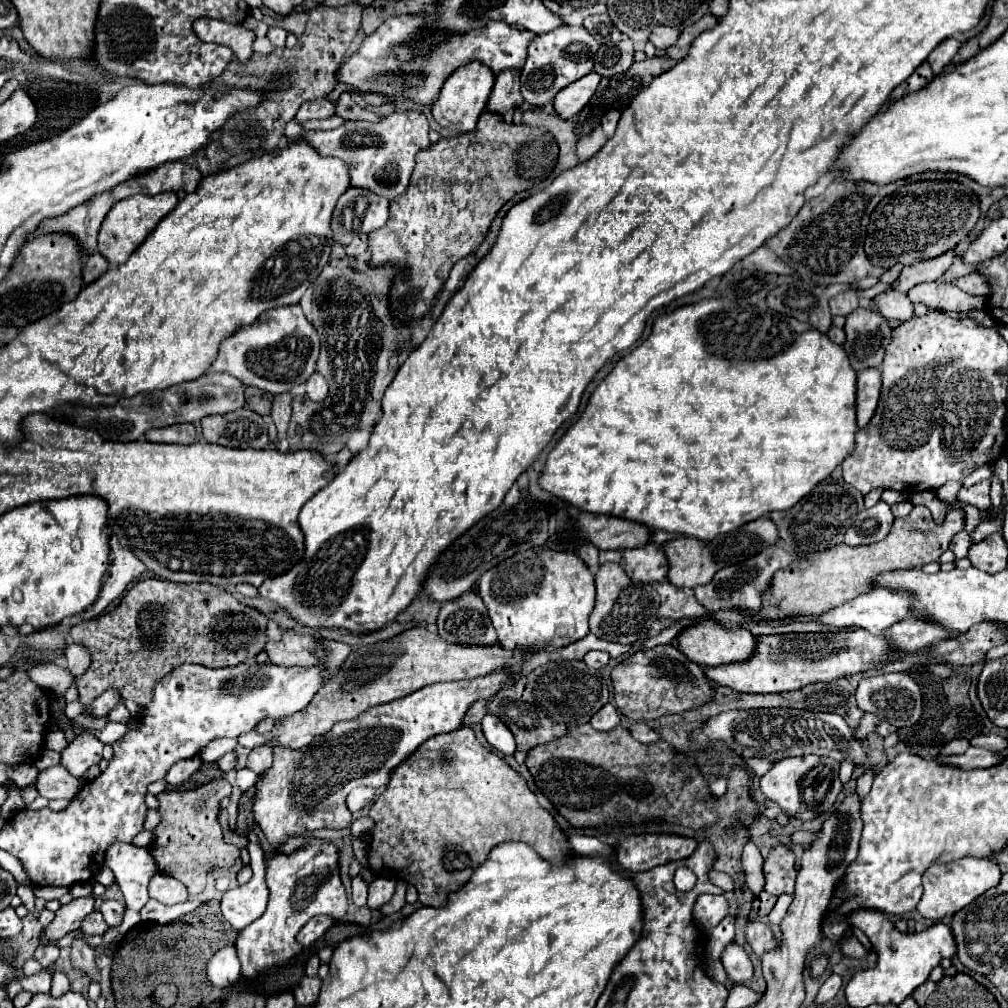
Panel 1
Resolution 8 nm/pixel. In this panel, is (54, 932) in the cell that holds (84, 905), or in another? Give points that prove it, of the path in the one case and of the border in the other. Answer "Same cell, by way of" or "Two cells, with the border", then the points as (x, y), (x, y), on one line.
Same cell, by way of (68, 920)

